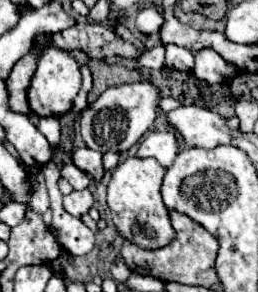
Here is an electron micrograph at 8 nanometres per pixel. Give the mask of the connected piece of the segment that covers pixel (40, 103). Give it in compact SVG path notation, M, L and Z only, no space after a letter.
M39 33L33 41L37 47L41 47L39 59L37 59L37 69L35 75L31 79L31 87L29 87L29 107L37 117L59 117L65 115L67 111L71 111L73 107L73 99L81 89L81 71L77 61L63 49L55 47L51 43L51 35L47 33Z

